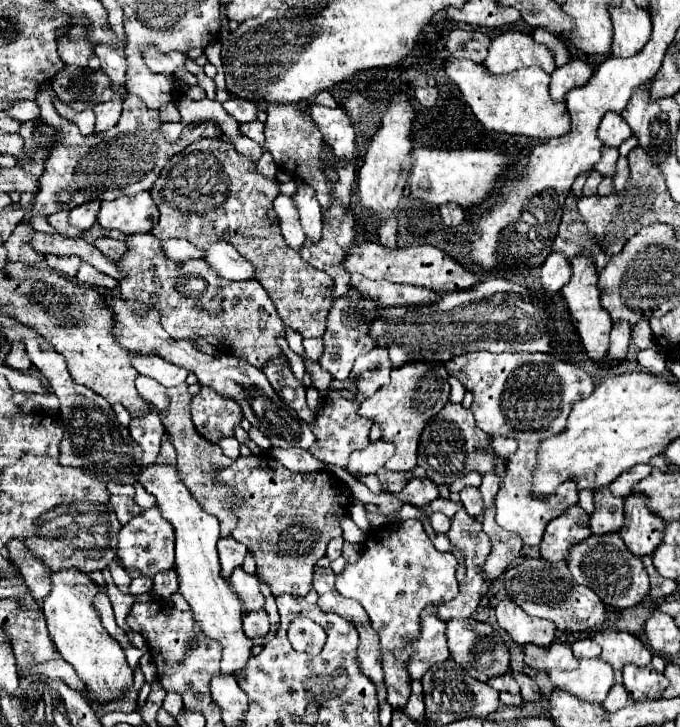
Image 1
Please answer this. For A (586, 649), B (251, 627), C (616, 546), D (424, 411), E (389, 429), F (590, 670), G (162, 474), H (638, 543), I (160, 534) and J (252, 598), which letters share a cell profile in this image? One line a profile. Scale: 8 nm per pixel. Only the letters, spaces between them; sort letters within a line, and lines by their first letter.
A
B
C
D E
F
G
H
I
J

